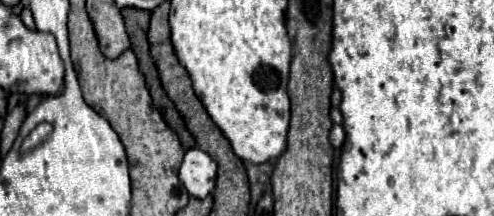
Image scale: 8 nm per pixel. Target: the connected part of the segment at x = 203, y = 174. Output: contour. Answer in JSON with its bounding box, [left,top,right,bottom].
[178,147,218,199]

